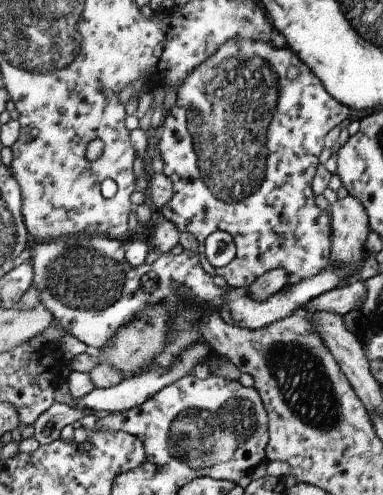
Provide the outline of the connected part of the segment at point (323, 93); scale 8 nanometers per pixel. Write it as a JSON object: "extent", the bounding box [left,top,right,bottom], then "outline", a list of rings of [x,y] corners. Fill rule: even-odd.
{"extent":[157,40,347,288],"outline":[[[227,40],[213,56],[206,62],[203,62],[198,68],[195,68],[184,79],[184,83],[180,83],[176,102],[163,121],[162,135],[157,144],[164,160],[163,171],[165,175],[168,175],[173,180],[175,190],[173,199],[165,207],[162,207],[161,213],[165,219],[173,222],[181,232],[192,233],[200,241],[197,253],[201,257],[202,266],[213,277],[215,275],[225,277],[231,288],[250,288],[255,283],[255,280],[258,280],[259,277],[267,272],[276,269],[286,269],[289,280],[288,285],[294,286],[300,281],[315,276],[326,267],[330,259],[330,244],[333,236],[330,214],[323,213],[323,211],[319,211],[315,207],[315,203],[313,203],[313,190],[309,185],[311,185],[315,167],[319,163],[317,155],[323,149],[323,137],[327,135],[327,131],[331,127],[339,126],[339,123],[347,117],[347,108],[347,106],[343,107],[343,104],[335,101],[335,98],[330,96],[315,73],[311,71],[308,65],[305,65],[303,60],[297,57],[296,53],[289,46],[275,47],[272,42],[265,40]],[[291,67],[297,67],[299,75],[294,80],[289,81],[287,71]],[[215,232],[229,232],[235,238],[237,246],[235,259],[229,265],[222,268],[215,268],[206,256],[207,238]]]}

